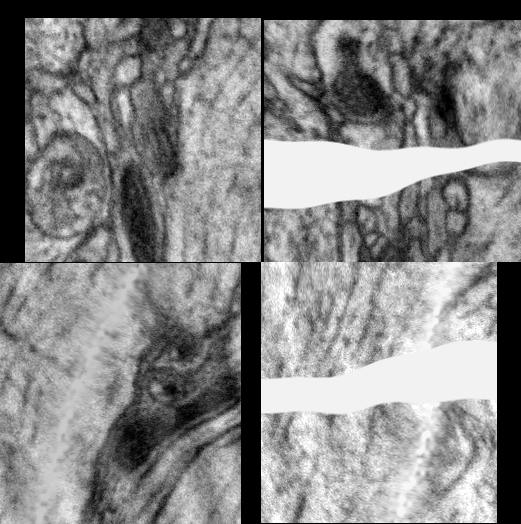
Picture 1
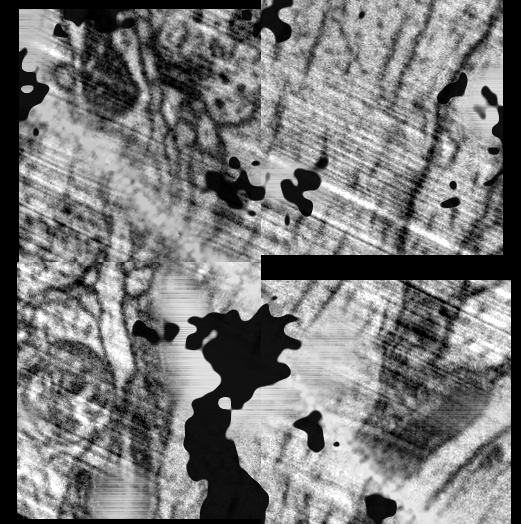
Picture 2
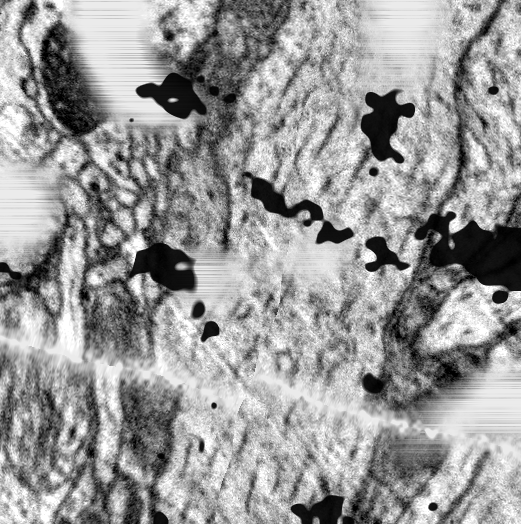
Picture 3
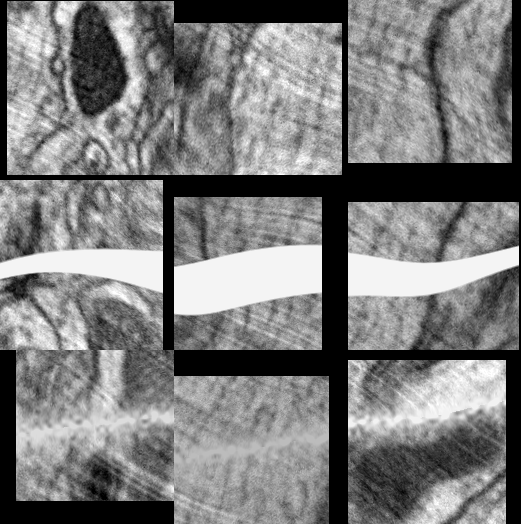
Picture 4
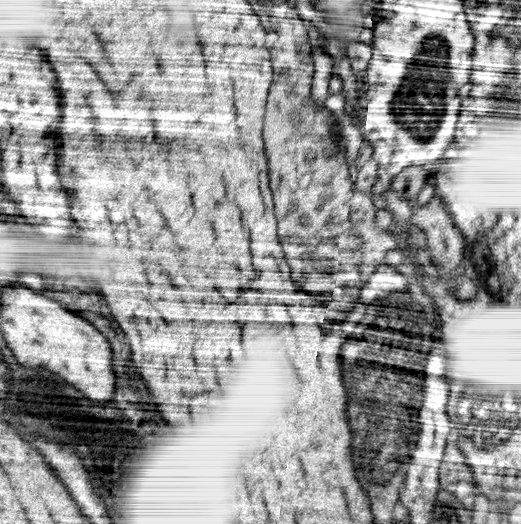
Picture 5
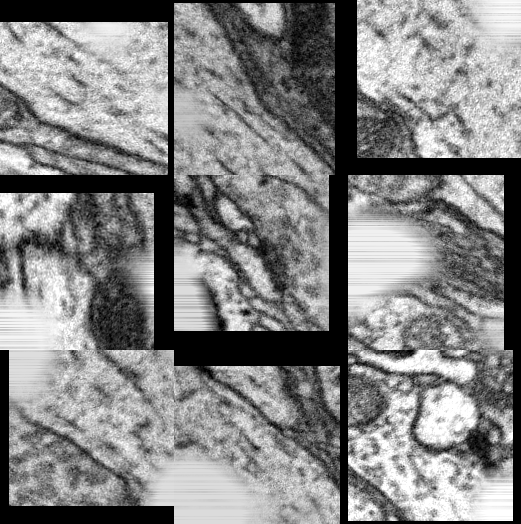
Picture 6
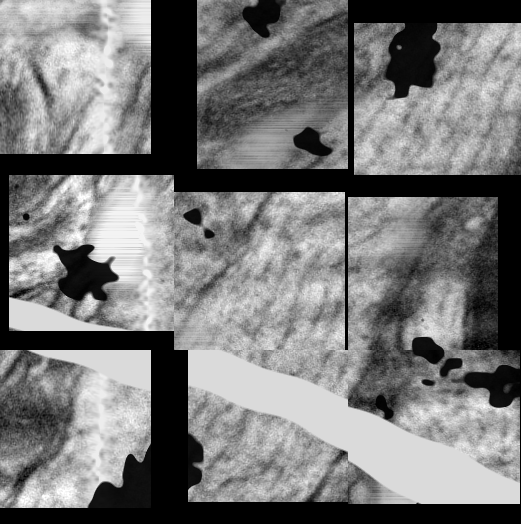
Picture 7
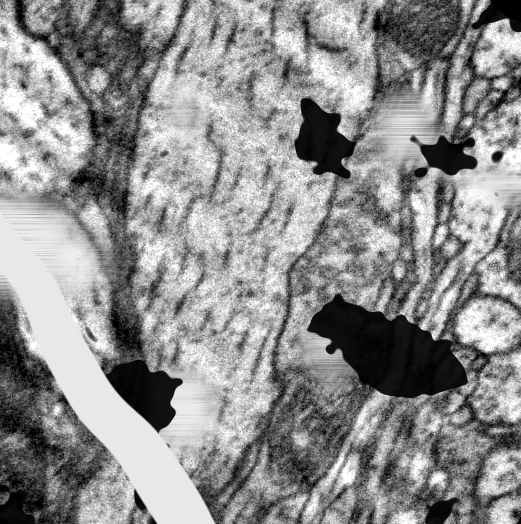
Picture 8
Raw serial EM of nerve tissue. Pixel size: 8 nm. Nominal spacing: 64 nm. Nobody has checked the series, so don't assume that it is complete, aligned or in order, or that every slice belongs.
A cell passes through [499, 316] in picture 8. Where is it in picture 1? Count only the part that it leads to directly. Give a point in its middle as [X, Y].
[376, 144]

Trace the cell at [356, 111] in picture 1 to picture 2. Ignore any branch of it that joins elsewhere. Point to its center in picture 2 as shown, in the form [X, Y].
[110, 87]

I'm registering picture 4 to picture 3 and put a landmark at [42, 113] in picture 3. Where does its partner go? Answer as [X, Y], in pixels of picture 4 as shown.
[64, 90]

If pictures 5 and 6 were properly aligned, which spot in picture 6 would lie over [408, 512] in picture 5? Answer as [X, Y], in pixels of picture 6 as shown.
[26, 155]

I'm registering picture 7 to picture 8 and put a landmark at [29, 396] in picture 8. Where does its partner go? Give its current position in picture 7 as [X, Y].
[492, 243]

